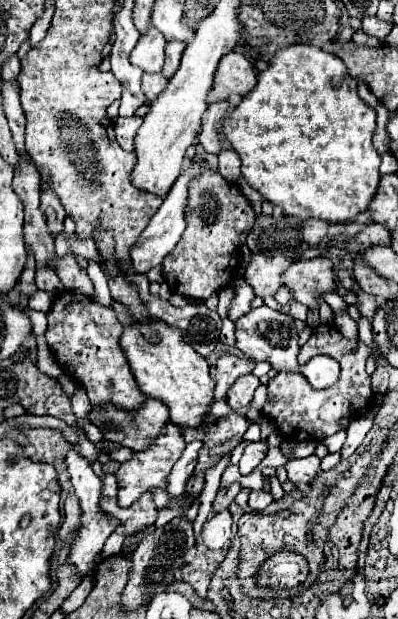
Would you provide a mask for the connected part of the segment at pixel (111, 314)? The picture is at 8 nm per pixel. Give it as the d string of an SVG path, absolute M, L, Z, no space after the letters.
M63 292L61 296L55 298L53 308L47 312L47 320L49 320L49 328L47 328L45 338L47 338L51 354L61 364L61 368L65 370L67 376L77 378L83 384L91 404L95 404L95 406L97 404L111 404L111 406L125 410L129 414L137 414L141 410L141 406L145 404L147 396L139 390L139 386L137 386L137 382L129 370L129 364L127 364L127 360L119 348L119 336L123 332L123 326L117 320L115 310L105 308L101 304L95 304L89 296L83 296L77 292Z

